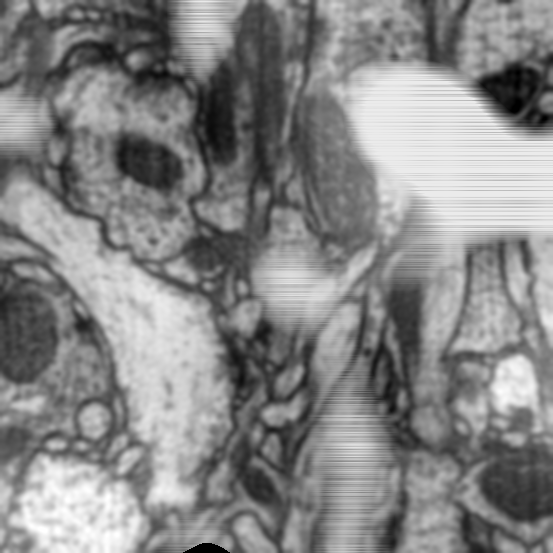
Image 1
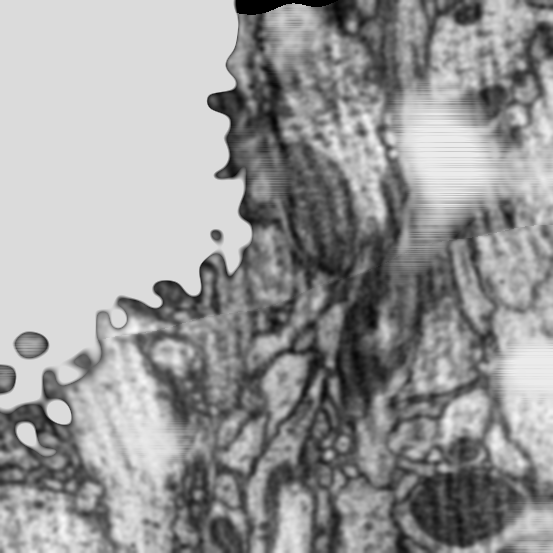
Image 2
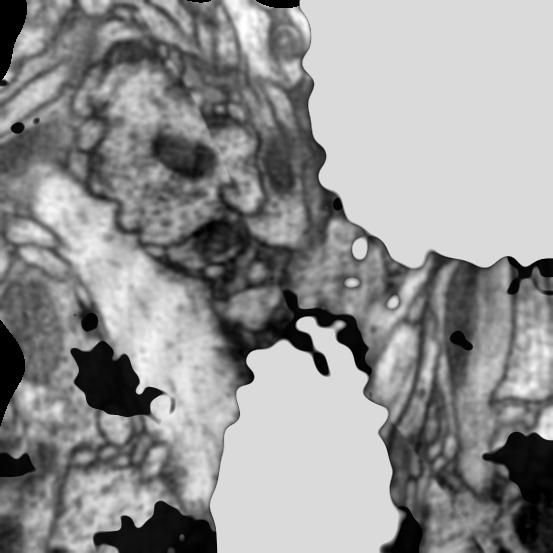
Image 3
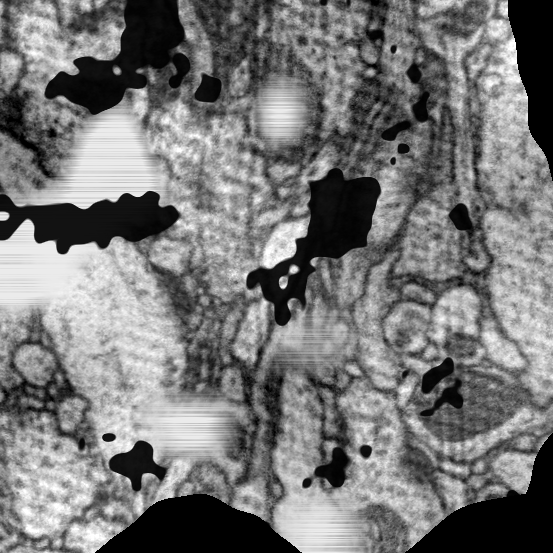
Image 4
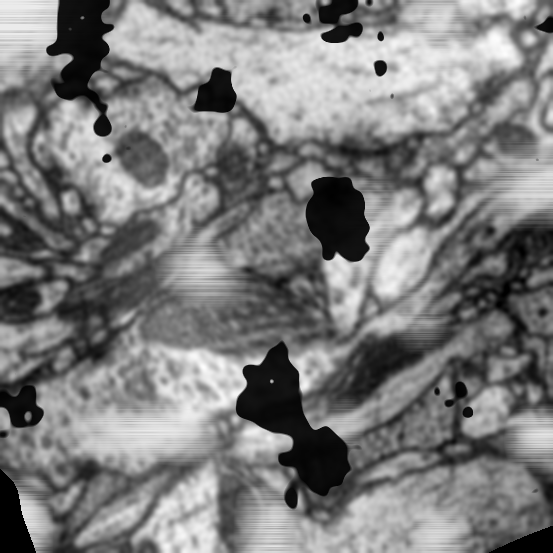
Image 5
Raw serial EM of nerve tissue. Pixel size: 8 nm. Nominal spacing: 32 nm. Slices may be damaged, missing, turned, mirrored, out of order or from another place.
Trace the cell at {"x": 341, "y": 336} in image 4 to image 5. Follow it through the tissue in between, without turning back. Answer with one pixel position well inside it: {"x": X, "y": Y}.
{"x": 470, "y": 312}

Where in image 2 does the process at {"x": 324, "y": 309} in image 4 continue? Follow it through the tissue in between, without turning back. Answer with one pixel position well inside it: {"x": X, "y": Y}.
{"x": 320, "y": 430}

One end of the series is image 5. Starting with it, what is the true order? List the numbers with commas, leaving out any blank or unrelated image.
5, 1, 3, 2, 4

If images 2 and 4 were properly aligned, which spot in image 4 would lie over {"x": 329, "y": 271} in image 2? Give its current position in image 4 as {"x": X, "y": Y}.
{"x": 287, "y": 163}

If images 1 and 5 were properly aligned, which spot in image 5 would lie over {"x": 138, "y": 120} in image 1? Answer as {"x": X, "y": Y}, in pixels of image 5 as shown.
{"x": 114, "y": 172}

